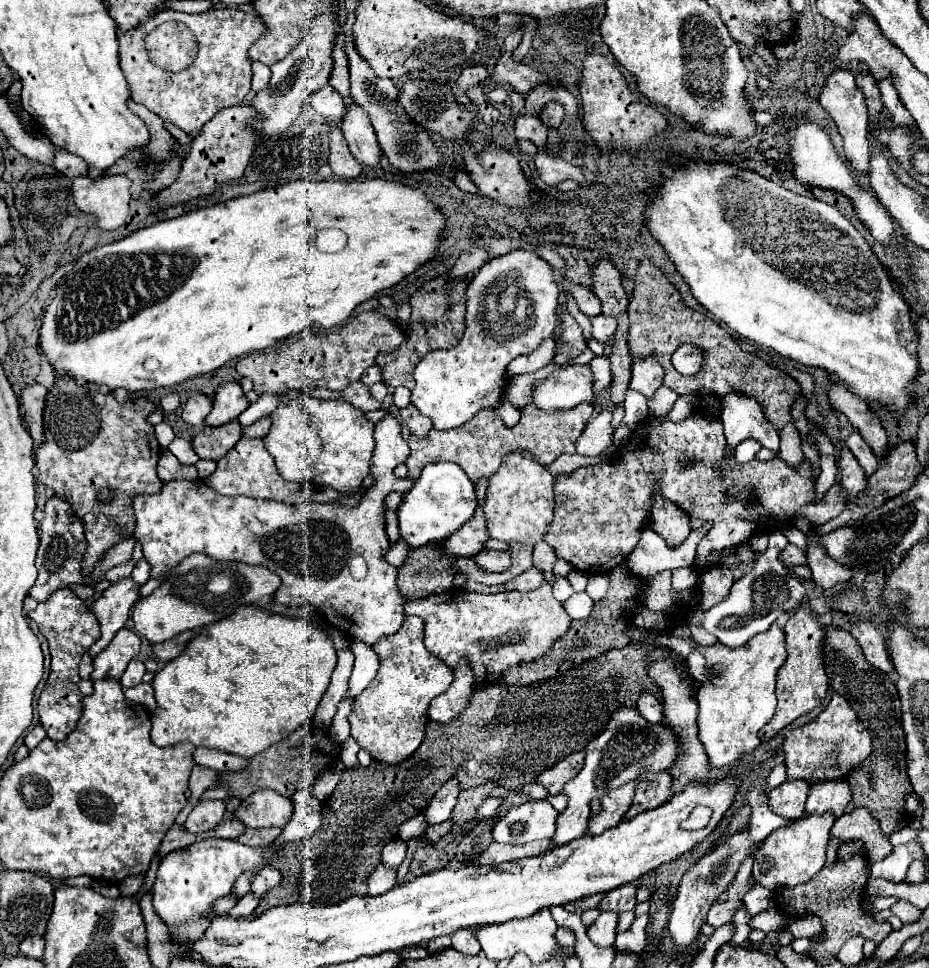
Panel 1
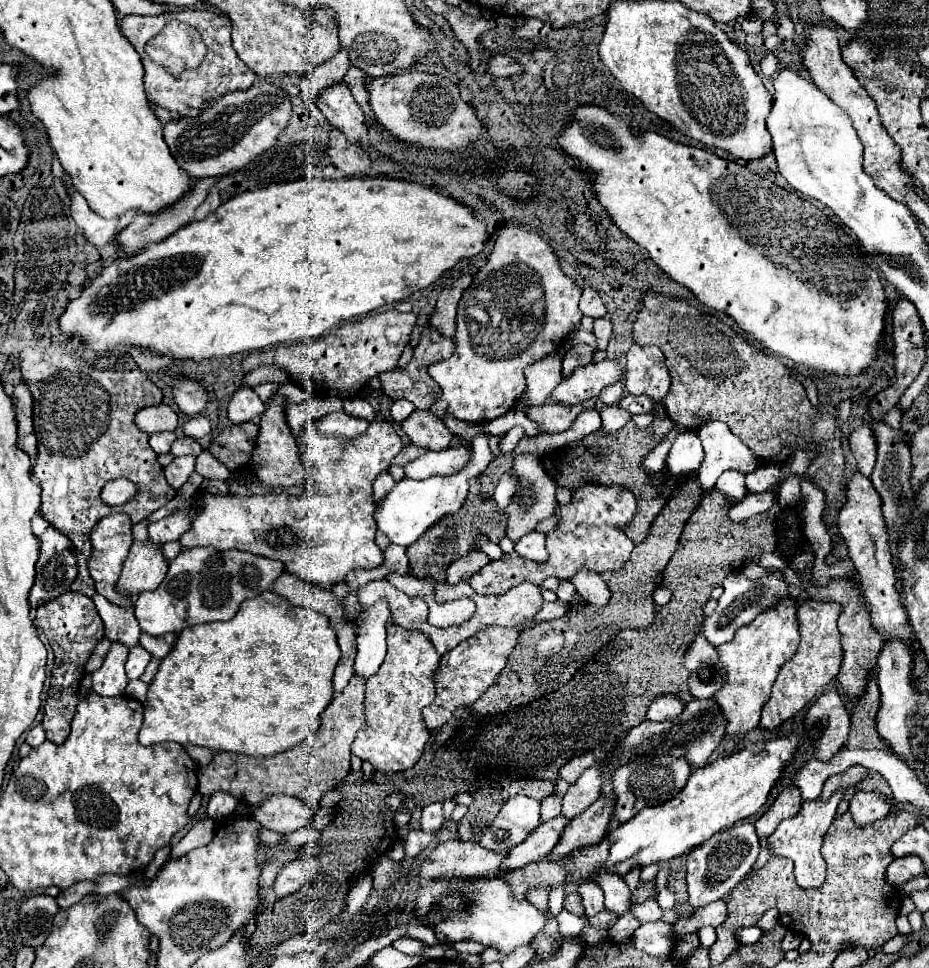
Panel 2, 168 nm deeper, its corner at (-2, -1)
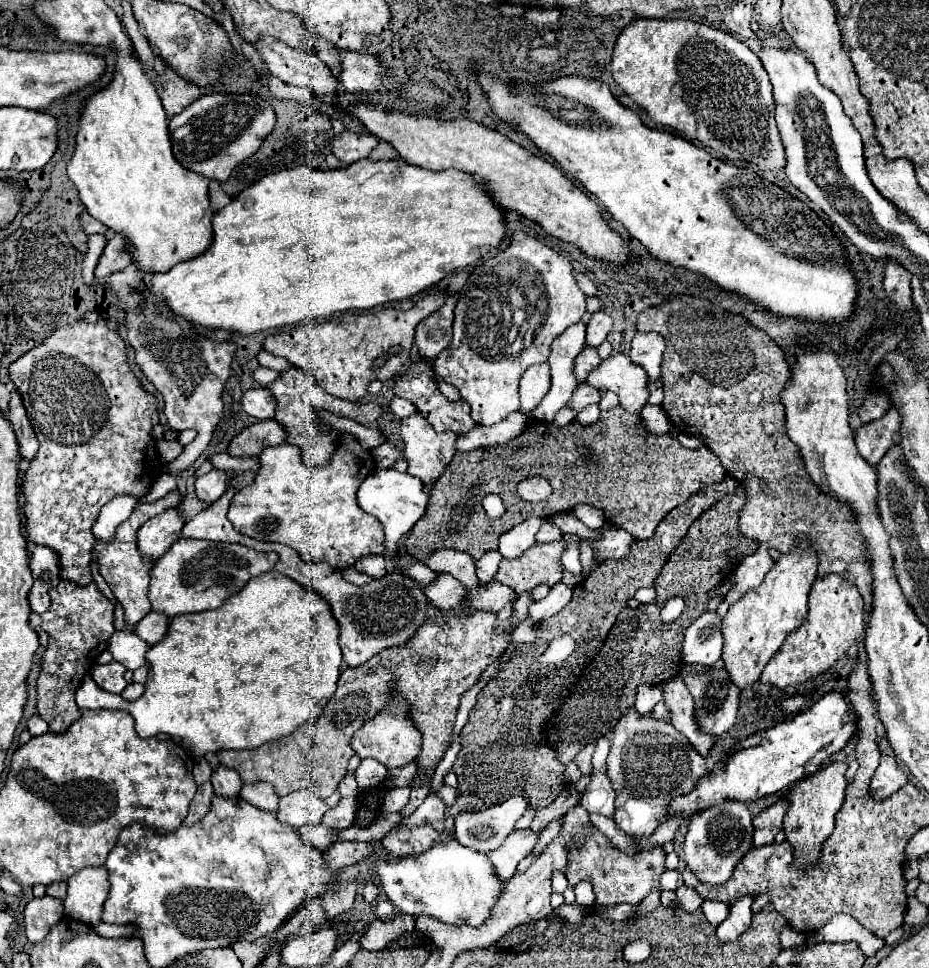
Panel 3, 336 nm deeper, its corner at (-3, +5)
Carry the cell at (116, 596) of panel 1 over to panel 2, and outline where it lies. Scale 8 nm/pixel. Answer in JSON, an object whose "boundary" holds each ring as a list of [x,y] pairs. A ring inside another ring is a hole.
{"boundary":[[[134,541],[130,555],[124,561],[124,569],[118,581],[120,593],[142,593],[152,591],[162,583],[168,571],[168,561],[162,553],[162,545],[146,541]]]}

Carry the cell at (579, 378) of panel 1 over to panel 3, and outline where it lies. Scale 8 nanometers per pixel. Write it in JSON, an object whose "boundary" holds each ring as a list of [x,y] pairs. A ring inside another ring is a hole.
{"boundary":[[[623,353],[605,359],[595,371],[589,373],[585,383],[599,391],[615,391],[619,395],[619,405],[629,413],[639,413],[649,397],[645,371],[631,363],[631,359]]]}

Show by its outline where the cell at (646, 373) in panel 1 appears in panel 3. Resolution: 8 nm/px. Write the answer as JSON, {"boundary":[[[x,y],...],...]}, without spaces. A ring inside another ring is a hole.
{"boundary":[[[635,333],[630,346],[630,359],[635,365],[641,365],[651,383],[659,379],[661,355],[665,349],[665,341],[659,333]]]}

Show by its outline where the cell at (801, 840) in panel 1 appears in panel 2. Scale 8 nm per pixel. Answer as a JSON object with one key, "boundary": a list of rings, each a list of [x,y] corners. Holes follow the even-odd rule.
{"boundary":[[[850,787],[849,790],[838,791],[834,793],[828,801],[822,801],[822,799],[814,799],[814,801],[804,801],[802,803],[802,809],[798,815],[794,815],[792,819],[784,819],[776,831],[768,837],[768,845],[770,845],[770,851],[772,855],[778,855],[778,857],[788,857],[794,861],[794,875],[796,875],[796,883],[804,889],[810,889],[810,887],[818,887],[824,883],[824,877],[826,877],[826,863],[822,859],[822,853],[820,853],[820,847],[822,847],[822,839],[836,815],[836,809],[838,809],[838,803],[840,799],[852,797],[859,790],[856,787]]]}

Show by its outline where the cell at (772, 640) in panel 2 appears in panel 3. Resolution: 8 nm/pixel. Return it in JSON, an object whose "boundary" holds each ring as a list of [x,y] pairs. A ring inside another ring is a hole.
{"boundary":[[[797,543],[795,551],[789,551],[789,555],[781,555],[781,559],[775,561],[773,569],[765,575],[763,585],[747,591],[741,601],[729,607],[721,625],[725,635],[722,659],[731,683],[739,689],[753,687],[767,661],[807,617],[807,595],[817,579],[817,565],[815,549],[807,543]]]}

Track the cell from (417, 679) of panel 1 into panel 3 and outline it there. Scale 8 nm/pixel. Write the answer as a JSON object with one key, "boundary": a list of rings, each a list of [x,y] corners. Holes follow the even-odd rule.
{"boundary":[[[391,693],[387,705],[373,719],[369,719],[359,731],[355,731],[351,739],[351,747],[361,759],[373,757],[381,761],[387,769],[395,769],[411,763],[421,749],[421,733],[419,727],[415,727],[415,721],[411,717],[411,703],[407,703],[403,695]]]}

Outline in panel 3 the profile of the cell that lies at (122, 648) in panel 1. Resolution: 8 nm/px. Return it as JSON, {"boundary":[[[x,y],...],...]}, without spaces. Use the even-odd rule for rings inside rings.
{"boundary":[[[111,661],[107,665],[97,663],[97,665],[91,667],[91,677],[101,689],[105,689],[109,693],[121,693],[125,689],[125,685],[127,685],[127,681],[123,677],[125,671],[127,669],[117,661]]]}

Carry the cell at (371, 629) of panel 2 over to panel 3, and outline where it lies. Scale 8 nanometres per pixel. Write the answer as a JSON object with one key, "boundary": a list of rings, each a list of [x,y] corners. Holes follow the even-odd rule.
{"boundary":[[[377,469],[373,471],[359,487],[357,491],[357,503],[363,511],[375,515],[383,529],[385,529],[385,561],[387,561],[387,575],[395,573],[395,557],[399,551],[399,539],[405,537],[415,523],[425,515],[427,503],[429,503],[429,487],[423,485],[421,479],[409,475],[409,473],[399,473],[395,469]]]}

